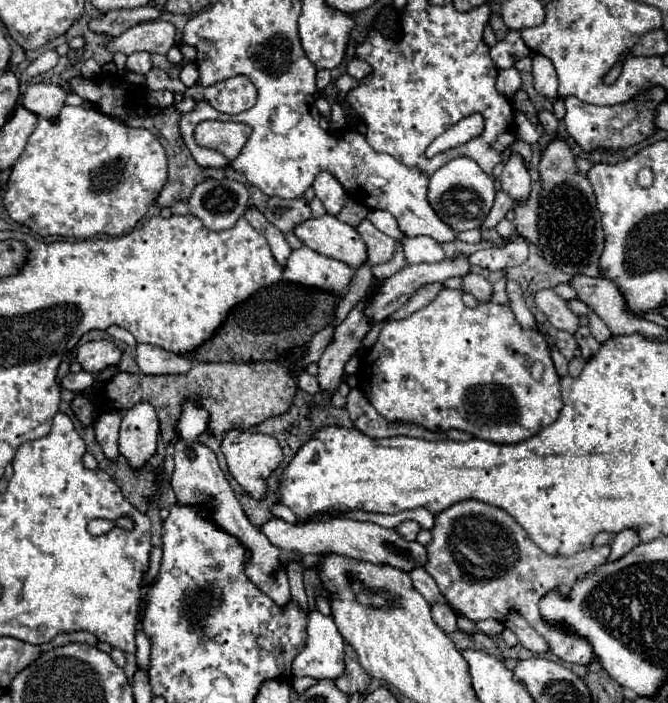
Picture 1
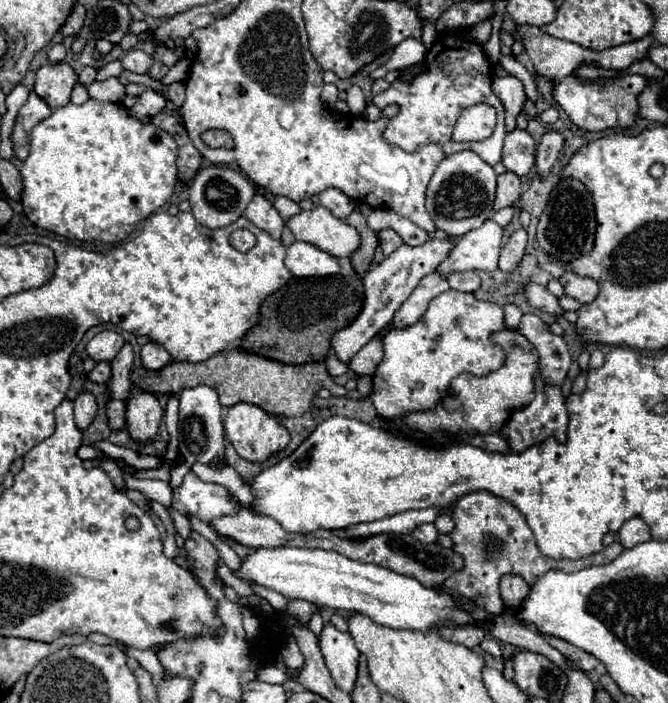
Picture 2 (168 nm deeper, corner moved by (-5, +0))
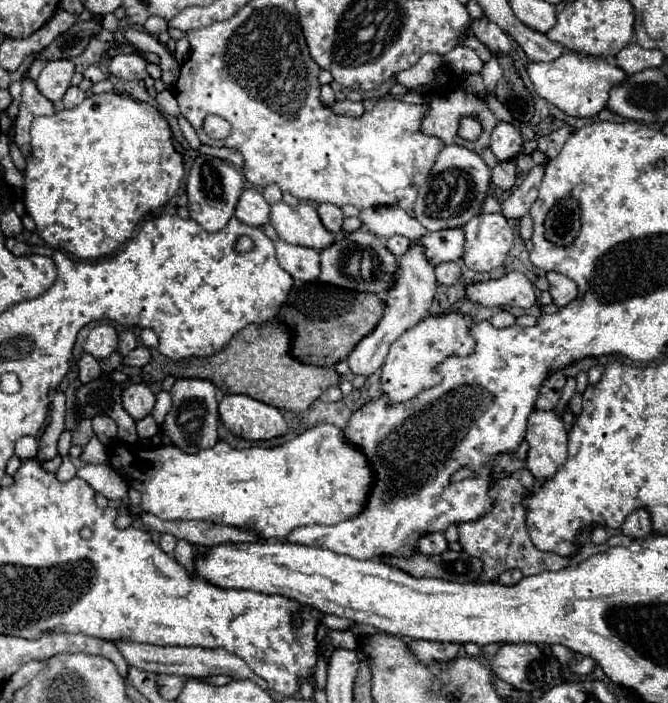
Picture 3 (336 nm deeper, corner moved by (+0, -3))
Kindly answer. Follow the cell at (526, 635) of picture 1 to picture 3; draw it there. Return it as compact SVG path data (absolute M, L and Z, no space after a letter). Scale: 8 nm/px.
M507 570L497 578L497 582L503 584L503 586L515 586L521 578L523 578L523 574L519 570Z

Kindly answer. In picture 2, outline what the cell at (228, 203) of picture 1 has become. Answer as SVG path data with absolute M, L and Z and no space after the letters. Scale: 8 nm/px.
M208 165L196 173L188 201L192 205L192 215L200 225L208 229L220 229L220 227L228 227L238 217L242 217L254 193L256 193L254 183L242 171L236 171L230 165Z

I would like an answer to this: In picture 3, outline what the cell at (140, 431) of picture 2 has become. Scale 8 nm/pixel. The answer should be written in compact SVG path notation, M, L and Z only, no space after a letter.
M131 384L123 390L123 408L133 420L143 420L151 414L155 406L155 396L147 384Z

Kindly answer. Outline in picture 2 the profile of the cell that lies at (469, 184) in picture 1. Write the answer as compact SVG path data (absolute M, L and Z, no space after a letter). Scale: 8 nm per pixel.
M460 151L448 155L434 171L426 189L426 209L436 229L442 229L450 237L460 237L480 227L486 219L494 215L492 211L494 195L496 195L494 169L486 161L482 161L474 151Z

